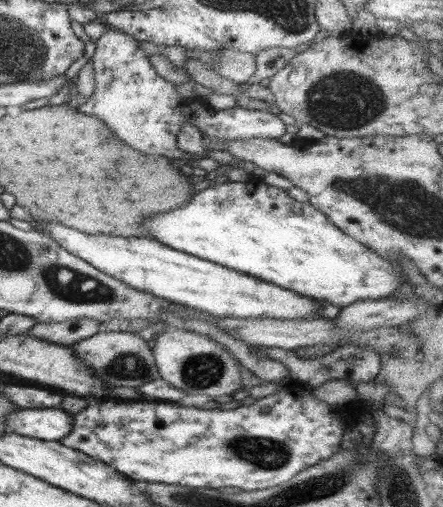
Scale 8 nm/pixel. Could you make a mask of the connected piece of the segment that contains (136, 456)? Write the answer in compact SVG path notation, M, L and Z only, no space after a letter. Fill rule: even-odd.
M299 381L291 382L287 388L277 391L275 394L247 401L243 406L229 410L219 408L201 409L194 406L179 407L179 405L171 405L171 402L141 403L141 401L137 401L137 403L121 403L121 401L103 401L103 403L91 405L91 407L83 409L81 413L77 413L77 415L73 417L73 429L71 429L67 437L63 437L63 439L58 442L67 447L71 447L71 449L83 452L89 457L105 462L107 465L115 468L117 472L138 482L167 483L169 485L173 485L173 483L175 483L175 485L183 485L183 483L185 483L185 487L189 488L197 488L201 485L203 488L207 487L211 489L219 489L219 487L225 485L225 487L237 487L237 489L241 489L241 491L255 491L281 485L281 483L285 483L292 477L295 477L301 470L307 469L309 466L313 466L317 464L317 462L321 462L321 460L327 459L341 450L341 440L349 430L354 428L357 417L359 417L360 413L366 411L367 405L368 403L361 399L350 401L342 406L321 401L313 396L313 390L307 390L304 386L304 382Z

